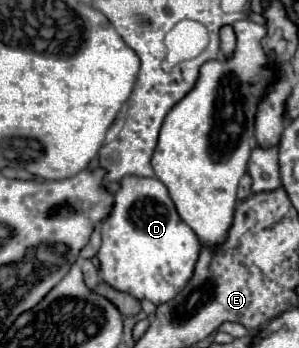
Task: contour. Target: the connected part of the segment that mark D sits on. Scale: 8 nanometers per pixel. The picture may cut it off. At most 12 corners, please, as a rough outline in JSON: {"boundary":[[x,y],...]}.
{"boundary":[[155,177],[123,179],[101,223],[101,279],[155,305],[201,241]]}

